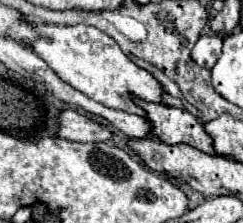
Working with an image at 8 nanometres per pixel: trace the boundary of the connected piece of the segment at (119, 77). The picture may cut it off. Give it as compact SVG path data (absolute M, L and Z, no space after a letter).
M32 23L40 35L40 39L34 41L34 51L62 77L66 83L70 83L74 89L82 91L94 101L100 101L102 105L108 105L110 109L120 109L126 113L134 113L138 117L144 117L144 109L132 101L130 95L152 101L160 105L168 105L164 101L164 89L160 81L148 73L146 69L134 65L118 47L118 43L102 33L96 27L88 25L74 25L74 27L52 27L44 23Z

